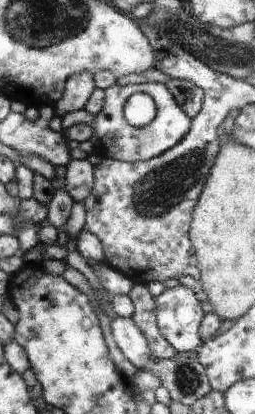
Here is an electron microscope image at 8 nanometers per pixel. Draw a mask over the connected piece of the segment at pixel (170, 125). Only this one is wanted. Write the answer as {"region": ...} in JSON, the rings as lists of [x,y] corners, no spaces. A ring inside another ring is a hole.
{"region":[[[115,82],[105,91],[103,109],[95,116],[91,127],[94,141],[107,158],[124,162],[147,161],[161,155],[170,147],[177,145],[189,131],[192,119],[175,103],[165,83],[147,82],[144,84],[119,85]],[[143,92],[151,96],[156,105],[156,116],[149,126],[136,128],[125,120],[124,107],[131,95]]]}

